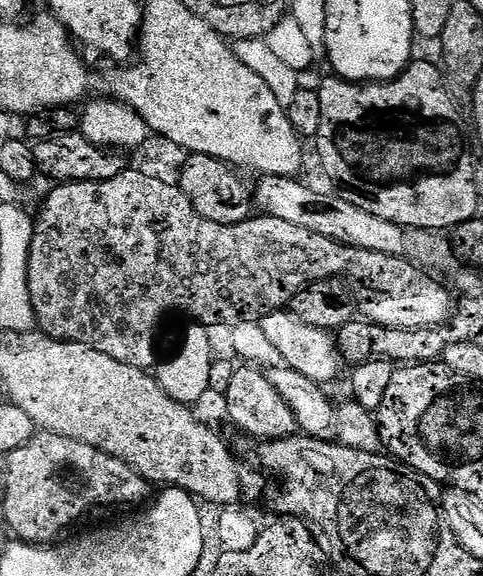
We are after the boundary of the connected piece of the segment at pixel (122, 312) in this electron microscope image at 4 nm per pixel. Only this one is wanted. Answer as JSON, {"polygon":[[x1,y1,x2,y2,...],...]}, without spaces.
{"polygon":[[128,170,117,174,117,178,102,180,100,184,82,180,72,184,56,183,52,188,55,189,48,194,47,201,44,202,39,216,37,212,34,217,35,233,29,254,29,294,33,302,38,331,53,337,54,340,77,342,89,346,101,354,109,354,109,358,117,358,117,362,121,362,125,366,144,370,152,367,151,359,155,356,155,327,158,326,159,319,166,312,184,312,185,315,192,316,190,319,194,323,204,325,211,330,216,330,215,328,230,330,245,322,258,323,263,317,278,309,277,298,288,299,298,293,301,288,306,288,308,284,315,284,318,280,328,281,338,278,346,282,357,293,357,308,362,319,373,324,379,324,382,328,404,328,405,330,438,328,446,324,453,315,452,293,432,273,416,268,407,260,393,258,389,254,377,254,373,250,361,250,353,246,345,246,341,242,330,240,321,234,313,234,313,230,301,230,301,226,293,226,289,222,281,222,281,218,262,214,240,224,209,222,209,218,202,216,193,206,190,198,180,190,178,183,169,185,167,182,161,182,160,179,149,178,148,175]]}

